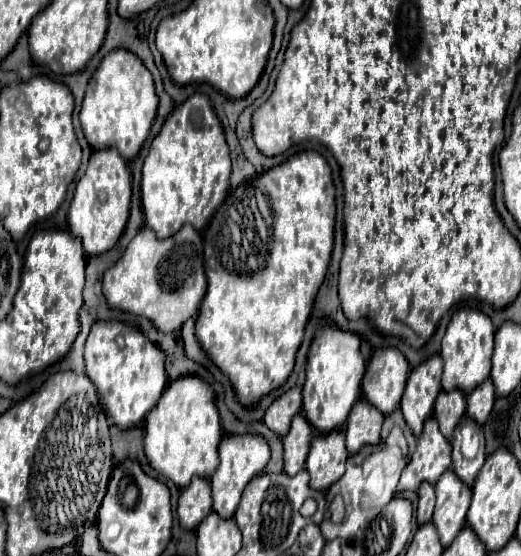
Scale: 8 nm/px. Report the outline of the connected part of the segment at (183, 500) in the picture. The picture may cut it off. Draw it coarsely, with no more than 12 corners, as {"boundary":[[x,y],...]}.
{"boundary":[[194,477],[182,489],[178,519],[196,529],[212,511],[210,483]]}

